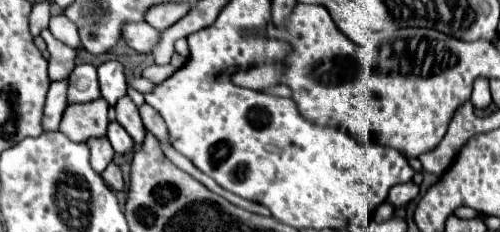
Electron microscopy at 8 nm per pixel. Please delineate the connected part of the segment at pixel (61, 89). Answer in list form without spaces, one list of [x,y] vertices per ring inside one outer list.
[[[67,79],[53,81],[47,93],[47,103],[45,103],[45,117],[43,117],[43,129],[45,131],[57,131],[61,115],[67,107]]]

